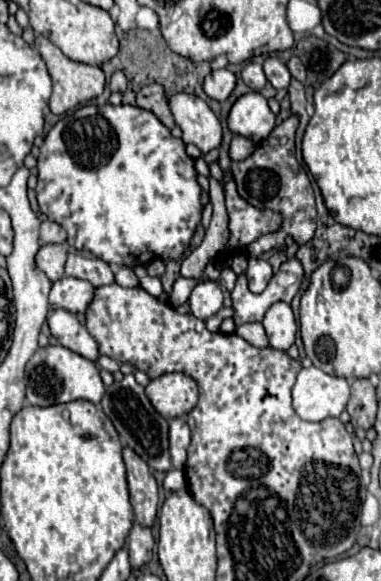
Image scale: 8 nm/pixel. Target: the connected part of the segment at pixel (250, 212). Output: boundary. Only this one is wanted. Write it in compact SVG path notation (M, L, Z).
M224 176L224 194L226 194L226 208L230 216L230 242L226 250L220 254L236 254L242 252L250 242L260 238L262 234L274 232L280 228L282 216L274 210L258 210L250 204L246 204L236 188L232 176Z

